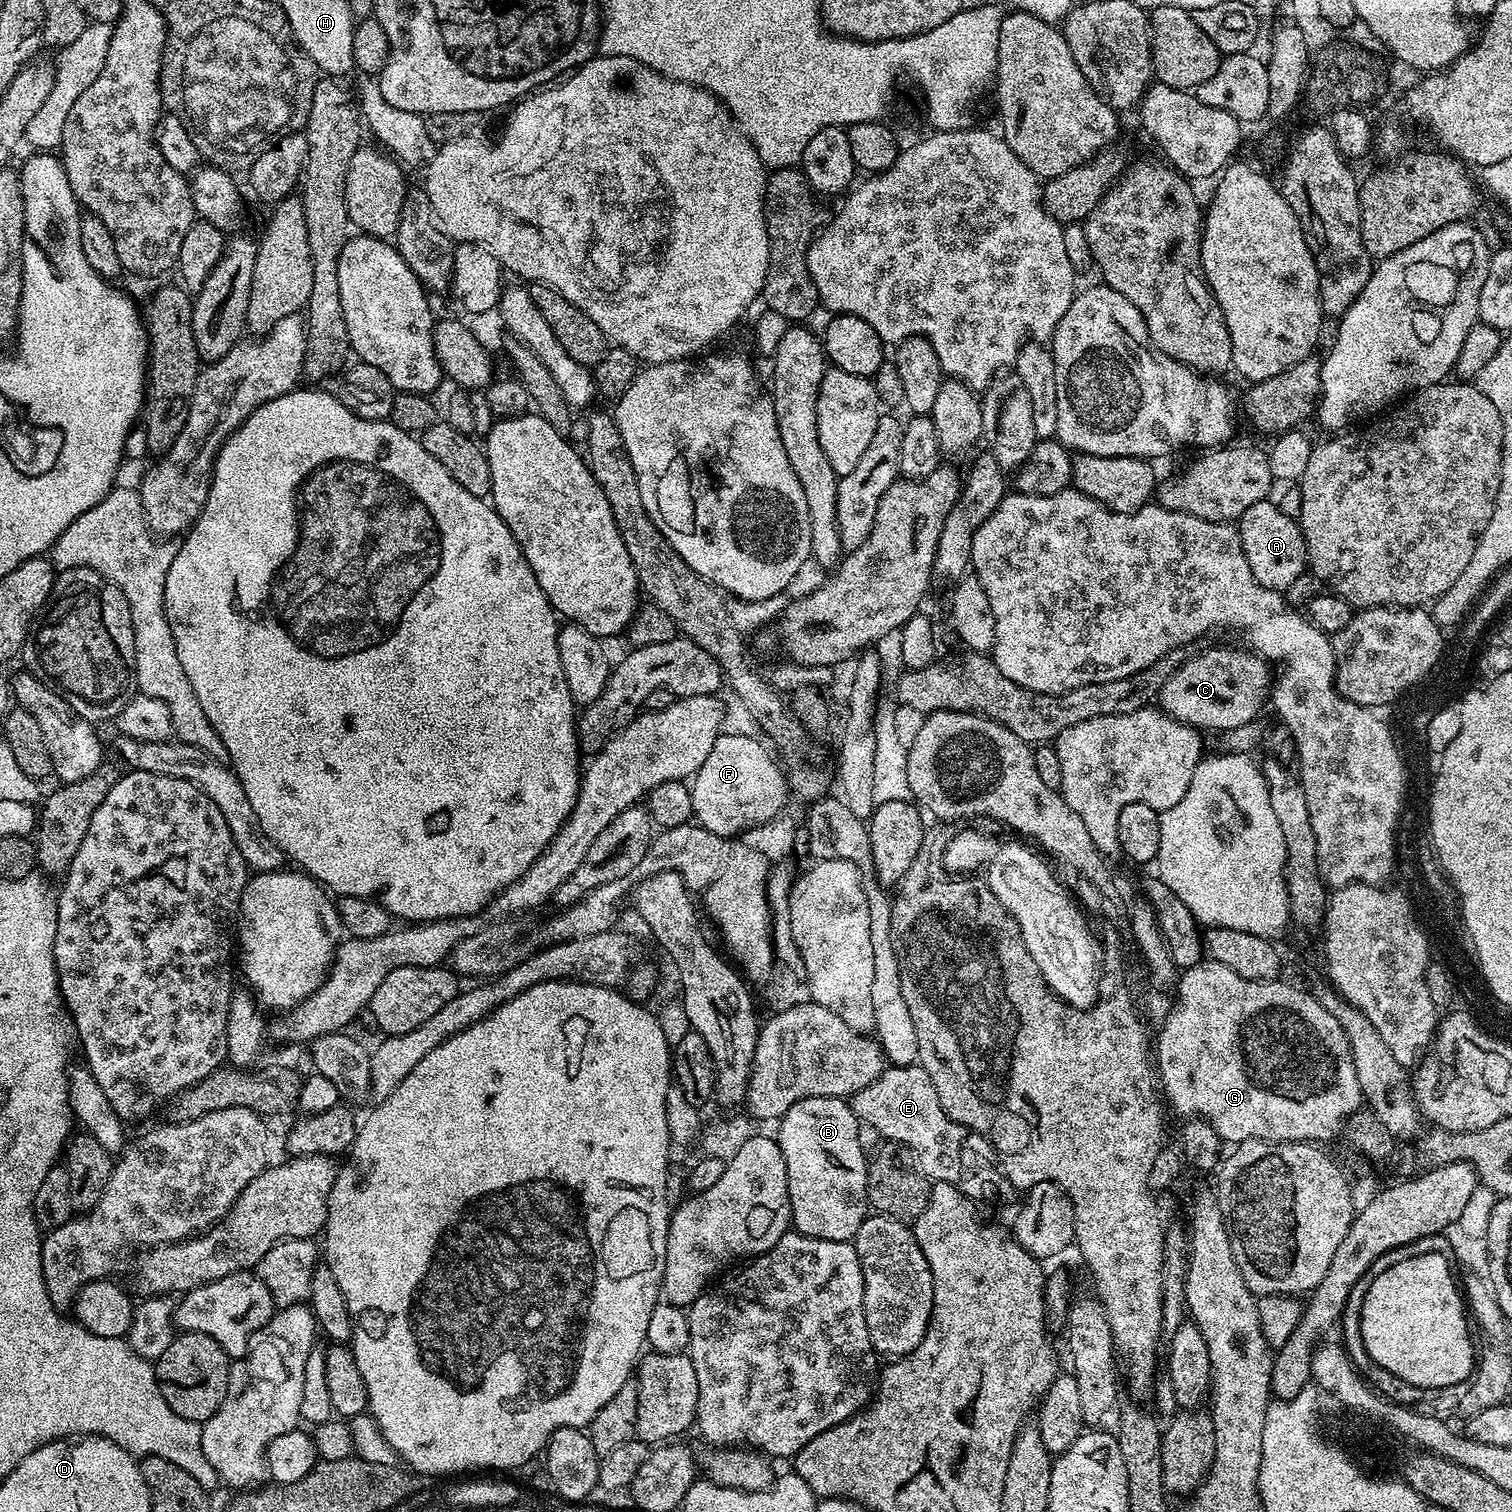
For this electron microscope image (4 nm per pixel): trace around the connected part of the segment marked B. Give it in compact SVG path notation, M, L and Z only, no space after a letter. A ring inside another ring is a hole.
M839 1096L830 1098L802 1098L778 1121L778 1143L782 1158L786 1158L786 1178L792 1207L791 1227L803 1236L842 1242L851 1241L869 1215L867 1174L869 1157L864 1157L864 1144L860 1141L862 1124L852 1112L851 1103Z

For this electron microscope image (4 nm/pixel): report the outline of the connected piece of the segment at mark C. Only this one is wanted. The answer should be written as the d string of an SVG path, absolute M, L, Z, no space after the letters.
M1208 648L1205 652L1197 651L1191 660L1187 660L1178 670L1174 670L1174 674L1170 674L1158 697L1159 707L1167 716L1173 716L1178 722L1201 730L1216 728L1217 733L1234 730L1234 726L1246 726L1246 722L1257 719L1261 715L1260 707L1269 699L1274 676L1271 671L1268 673L1270 664L1263 656L1257 656L1251 650L1243 651L1235 652L1232 648Z

